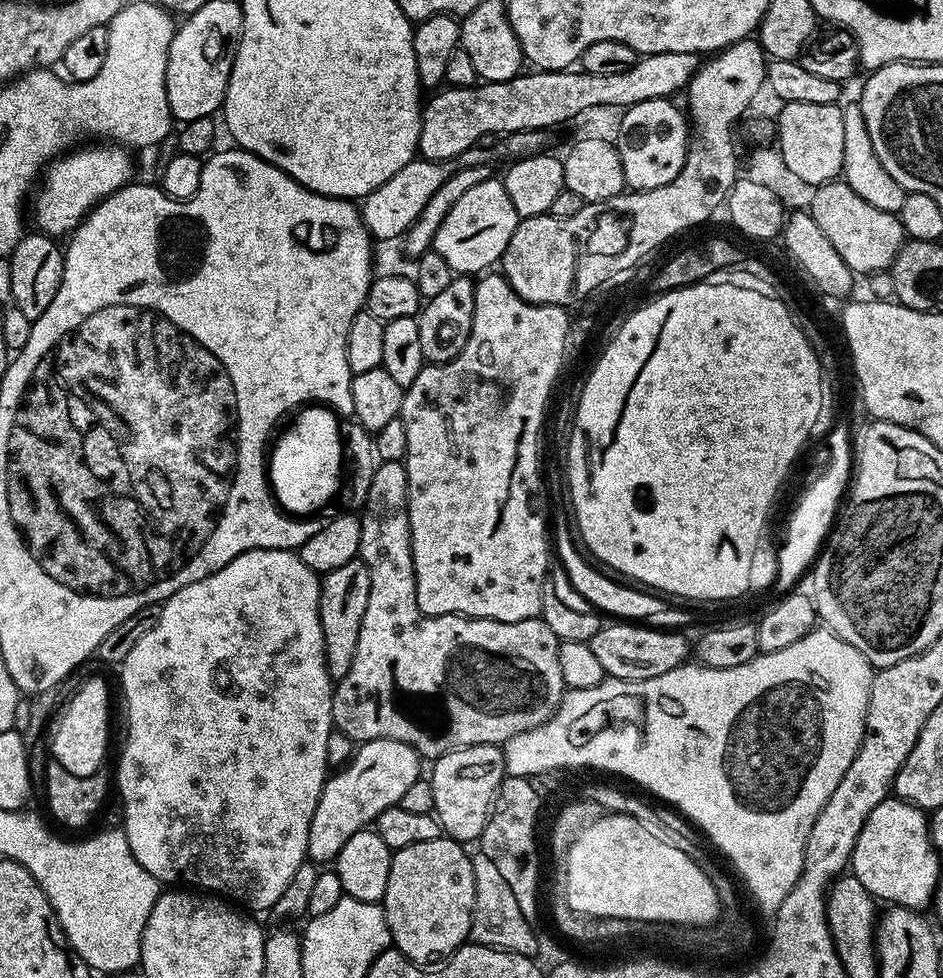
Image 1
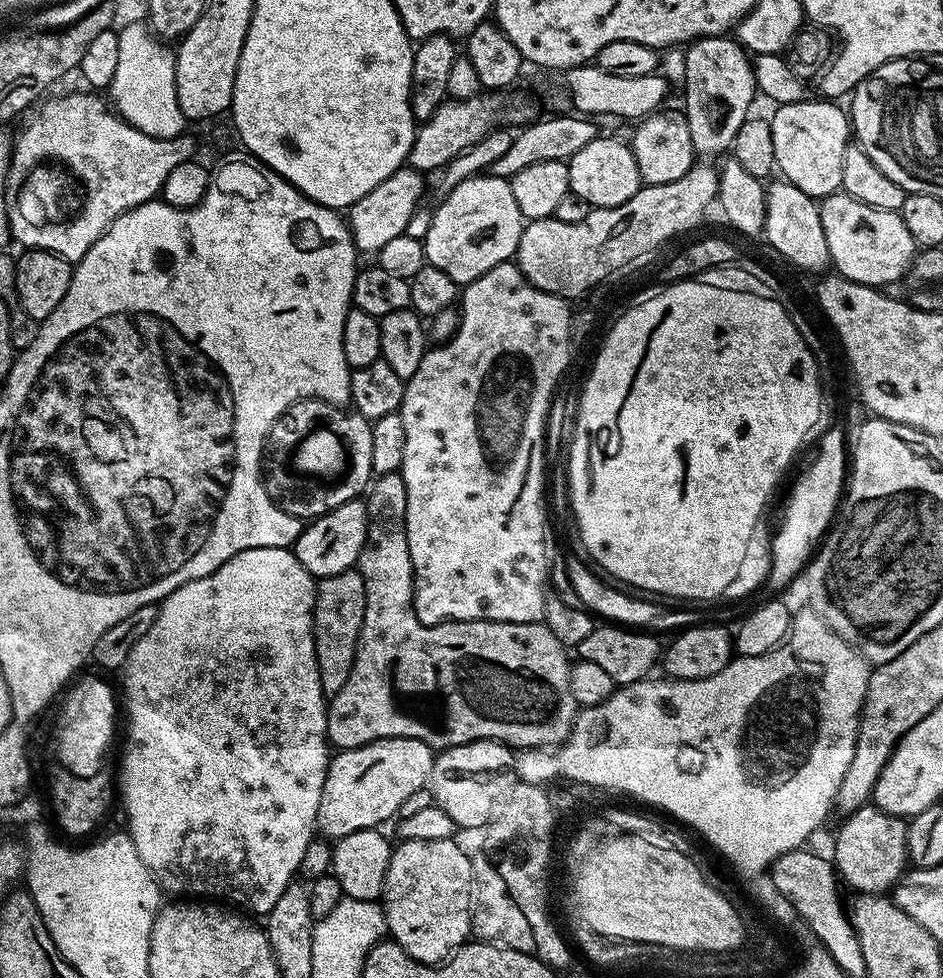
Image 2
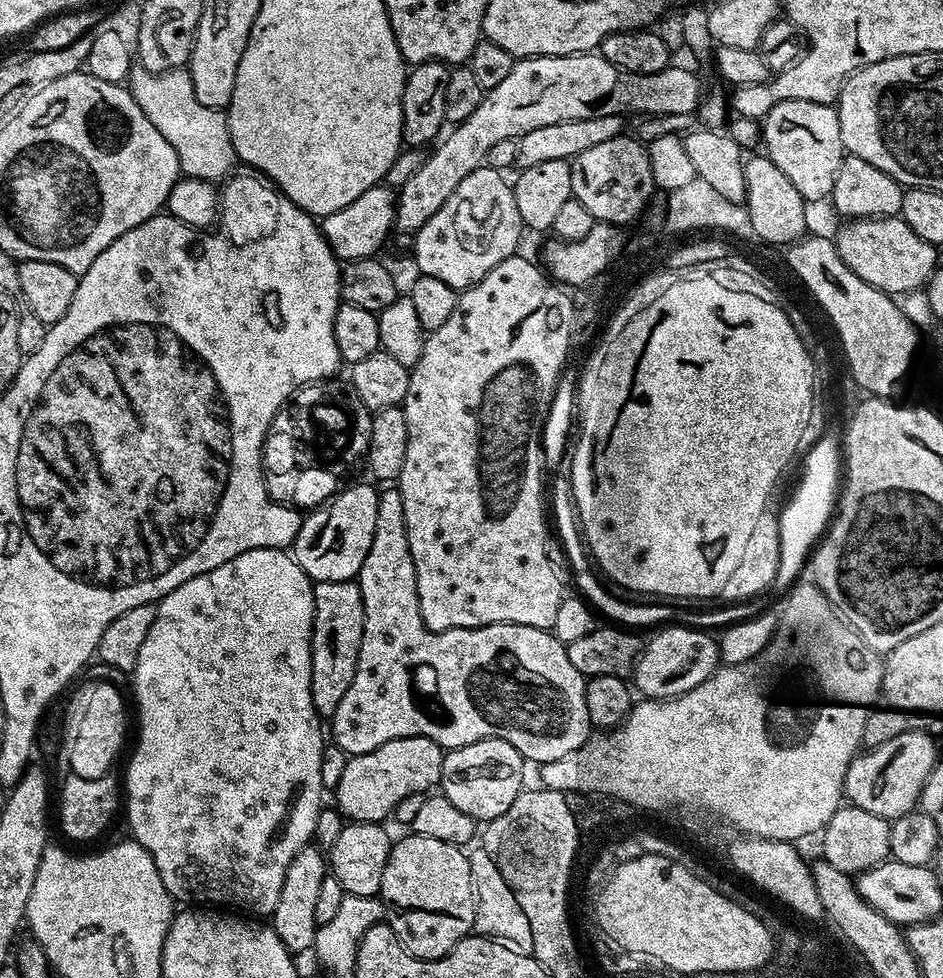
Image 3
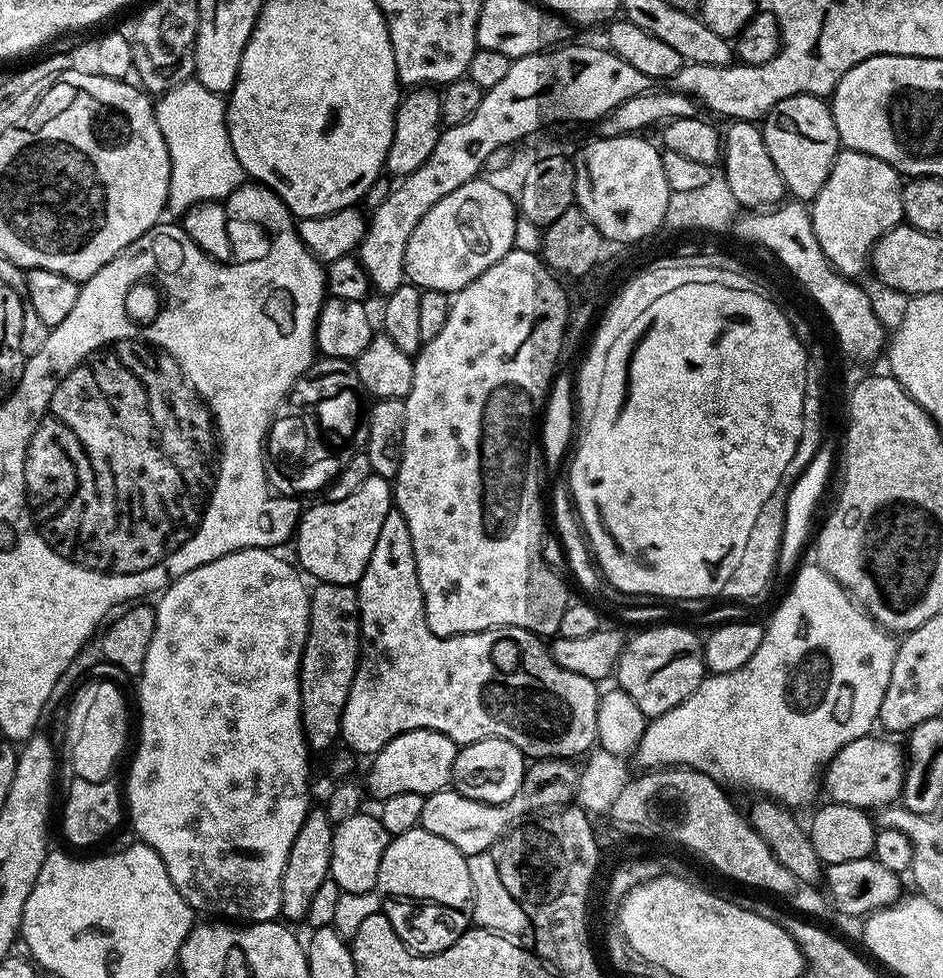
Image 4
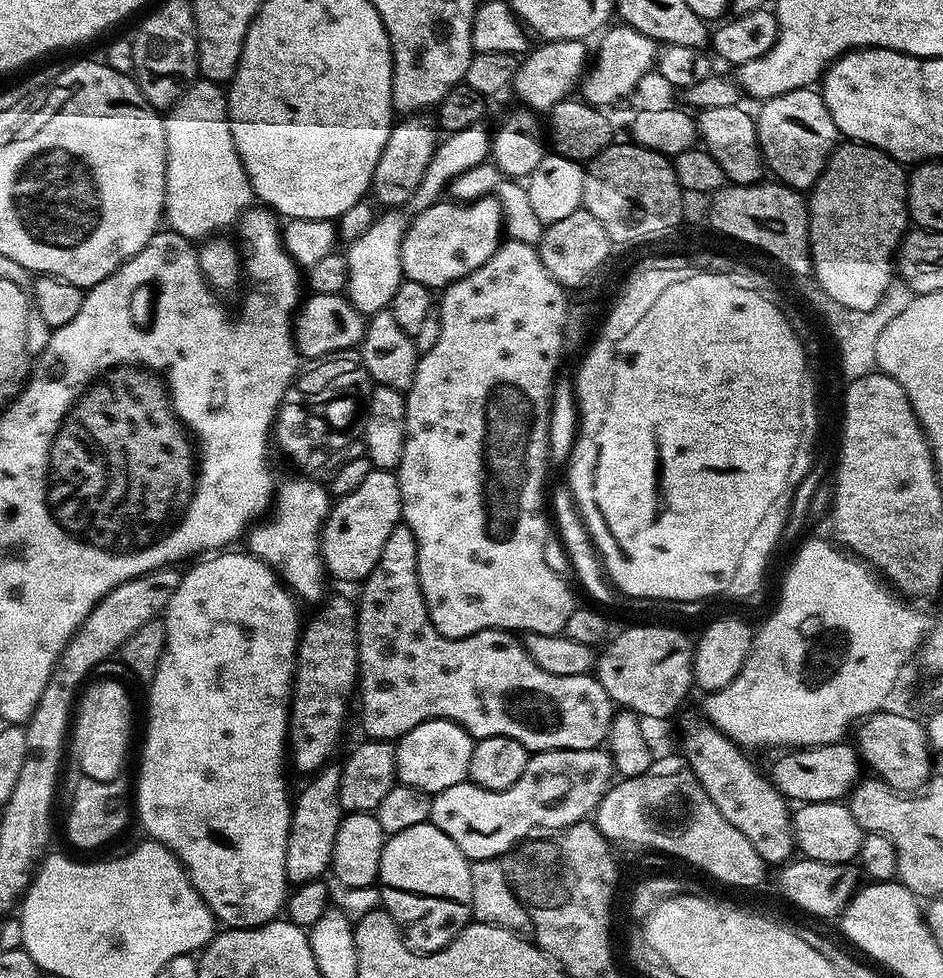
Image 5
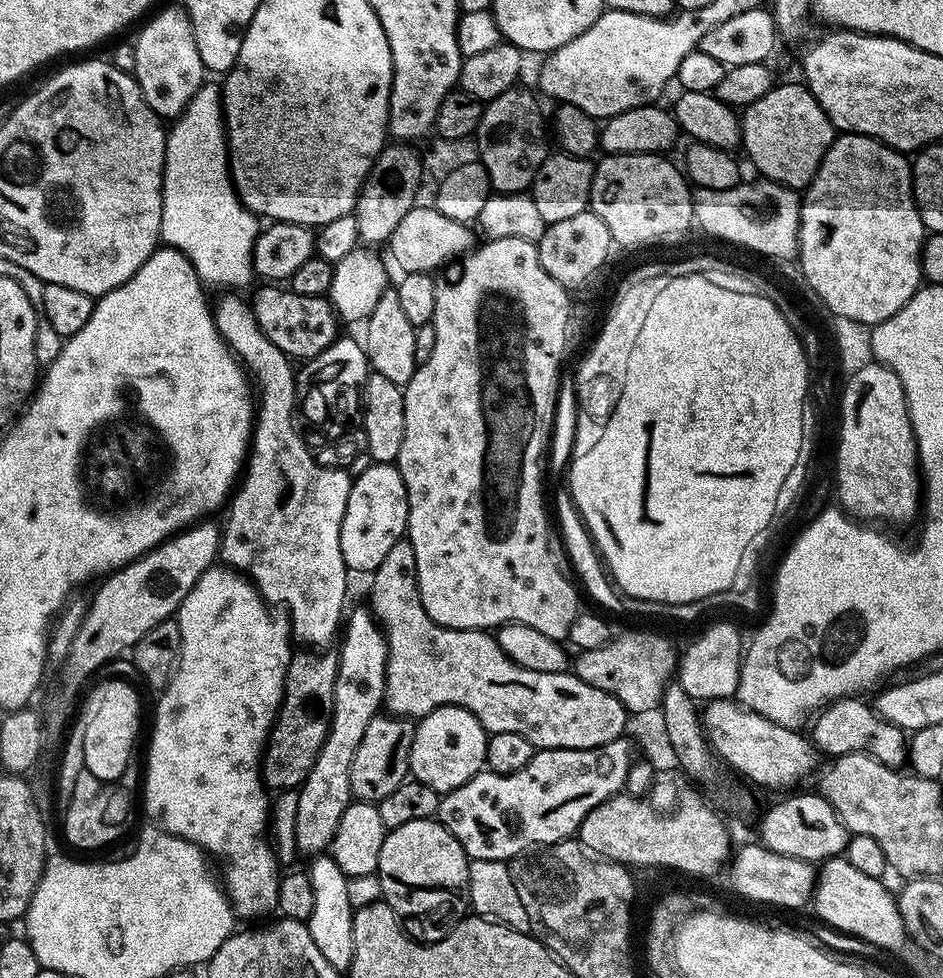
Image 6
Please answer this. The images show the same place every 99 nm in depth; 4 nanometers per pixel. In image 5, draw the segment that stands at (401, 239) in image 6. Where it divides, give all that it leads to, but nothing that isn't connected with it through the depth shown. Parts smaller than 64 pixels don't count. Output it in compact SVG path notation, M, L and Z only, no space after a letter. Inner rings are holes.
M486 195L468 203L437 202L415 213L402 242L404 279L422 282L422 286L443 290L455 280L478 270L496 253L502 243L500 204L495 195Z

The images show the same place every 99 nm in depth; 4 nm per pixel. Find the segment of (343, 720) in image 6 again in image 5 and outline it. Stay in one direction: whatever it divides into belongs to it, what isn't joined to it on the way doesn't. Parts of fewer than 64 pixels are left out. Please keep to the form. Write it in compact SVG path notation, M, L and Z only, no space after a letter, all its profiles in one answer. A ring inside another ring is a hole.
M325 766L309 780L312 781L300 793L295 793L286 842L286 874L292 886L321 879L325 875L323 872L327 873L331 869L334 838L342 819L338 802L339 767Z

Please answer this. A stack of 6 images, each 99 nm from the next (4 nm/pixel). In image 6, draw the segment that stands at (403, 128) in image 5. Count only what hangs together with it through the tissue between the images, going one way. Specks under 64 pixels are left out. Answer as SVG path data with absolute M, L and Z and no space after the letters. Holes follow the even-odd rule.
M408 142L389 143L377 156L372 164L372 169L368 172L368 177L360 185L360 192L356 195L354 215L356 217L356 234L361 245L387 245L389 238L394 234L394 229L398 226L398 222L402 222L402 218L406 218L406 214L410 214L410 210L417 207L416 195L421 181L424 179L425 170L421 153L416 153L412 148L415 147Z

